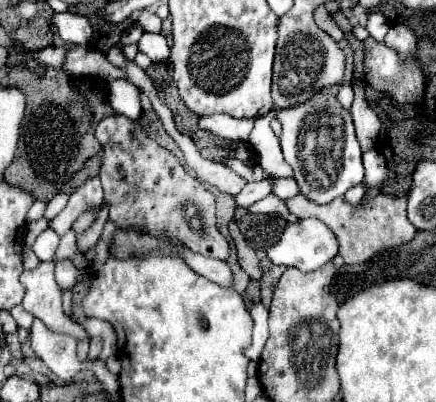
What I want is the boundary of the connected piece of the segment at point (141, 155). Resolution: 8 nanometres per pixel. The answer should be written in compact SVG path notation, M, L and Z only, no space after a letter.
M123 115L105 117L97 125L97 139L103 145L99 179L105 191L105 203L109 205L109 217L117 227L139 225L153 235L169 233L183 239L193 253L221 261L229 259L231 247L217 229L213 193L207 191L199 179L191 177L173 153L147 137L139 121Z

